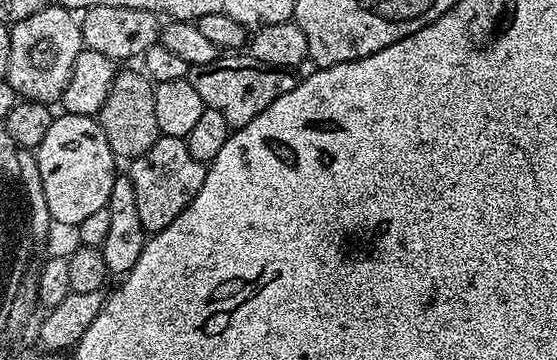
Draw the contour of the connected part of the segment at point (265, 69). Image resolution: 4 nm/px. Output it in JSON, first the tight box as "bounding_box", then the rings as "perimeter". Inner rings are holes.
{"bounding_box":[190,54,298,129],"perimeter":[[[224,54],[209,64],[195,65],[191,69],[190,79],[194,90],[202,94],[202,102],[218,110],[218,114],[222,114],[233,129],[238,129],[258,118],[258,114],[262,114],[262,110],[266,110],[274,98],[282,98],[282,94],[294,90],[298,83],[296,75],[295,71],[287,68],[266,66],[266,62],[258,62],[250,54]]]}

